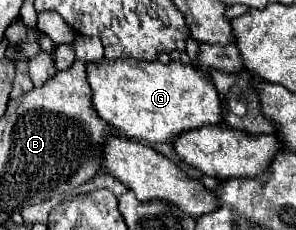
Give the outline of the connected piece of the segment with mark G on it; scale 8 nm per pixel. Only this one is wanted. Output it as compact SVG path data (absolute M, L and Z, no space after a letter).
M103 58L101 62L87 62L87 80L99 118L129 140L171 142L181 132L221 122L221 104L211 78L189 64Z

